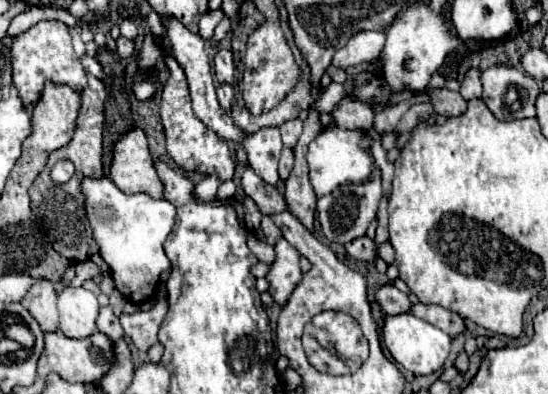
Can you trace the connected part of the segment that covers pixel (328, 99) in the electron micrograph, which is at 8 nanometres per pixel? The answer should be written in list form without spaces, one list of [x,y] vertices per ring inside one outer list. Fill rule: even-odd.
[[[329,83],[325,87],[325,91],[321,93],[321,97],[311,105],[311,109],[315,109],[315,111],[333,111],[343,101],[343,97],[345,97],[343,85]]]

